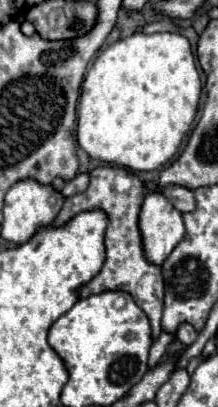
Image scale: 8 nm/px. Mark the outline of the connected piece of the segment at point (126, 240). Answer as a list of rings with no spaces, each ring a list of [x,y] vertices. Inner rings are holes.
[[[100,166],[90,172],[90,184],[84,192],[74,194],[64,200],[64,206],[54,220],[54,226],[64,226],[76,214],[86,212],[86,210],[106,212],[106,218],[108,218],[108,228],[106,228],[106,238],[104,238],[106,262],[104,262],[104,268],[88,284],[82,286],[80,298],[88,298],[88,296],[108,292],[108,290],[128,292],[134,298],[134,302],[146,312],[150,326],[152,326],[152,340],[156,340],[162,334],[160,320],[162,320],[162,310],[164,310],[164,280],[162,280],[162,268],[148,262],[144,254],[142,234],[138,228],[138,214],[140,214],[144,196],[146,196],[146,186],[134,172],[126,168],[116,168],[116,166]]]

